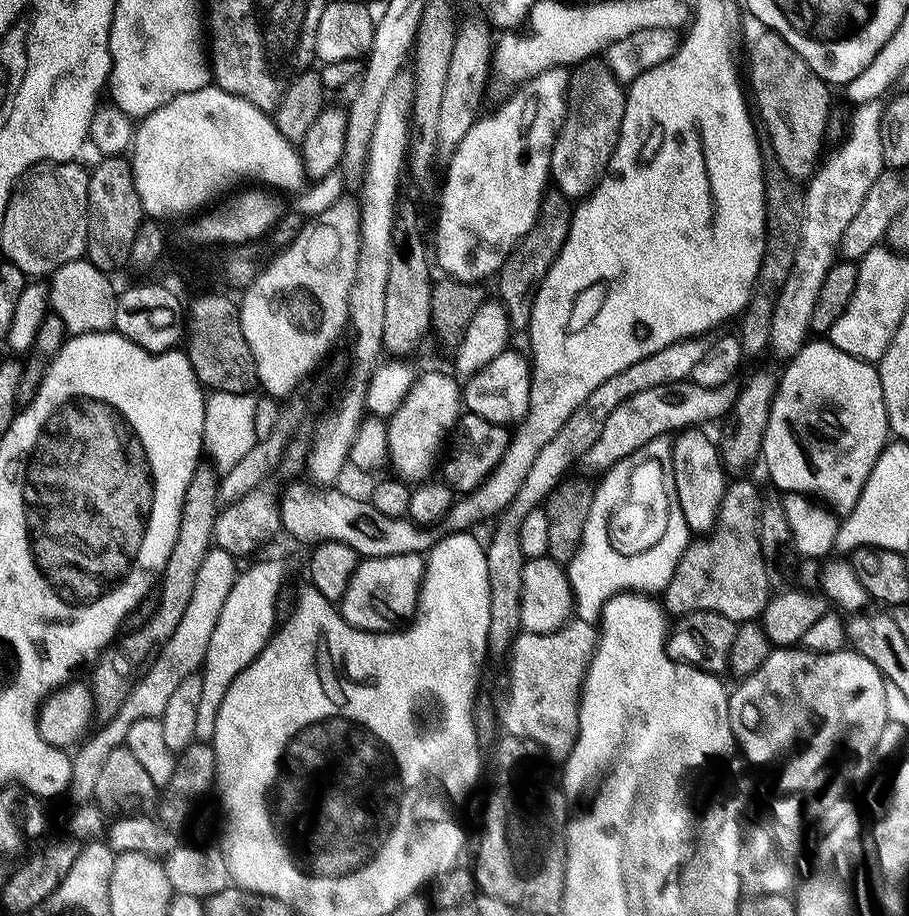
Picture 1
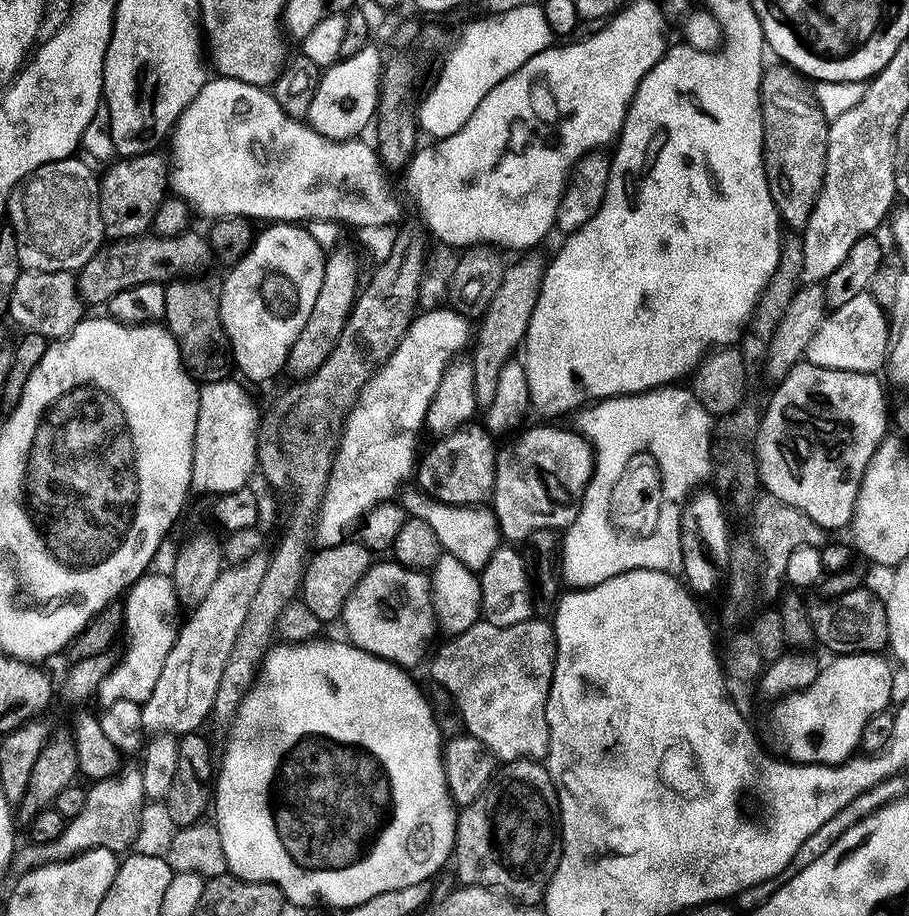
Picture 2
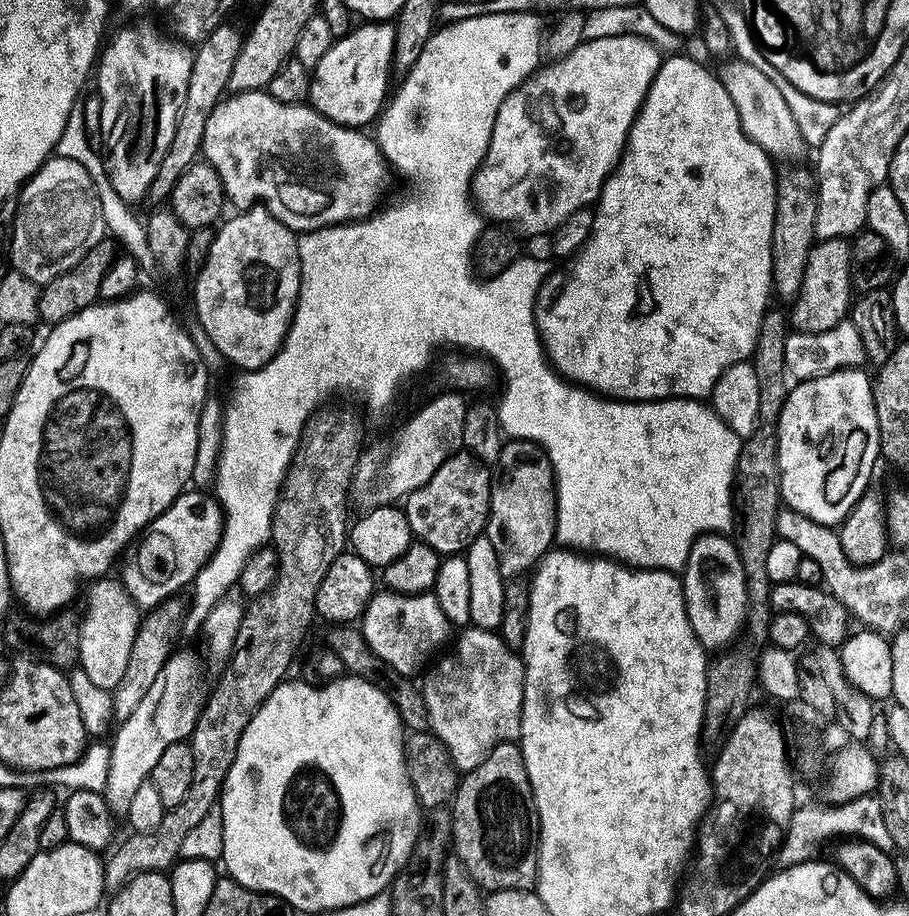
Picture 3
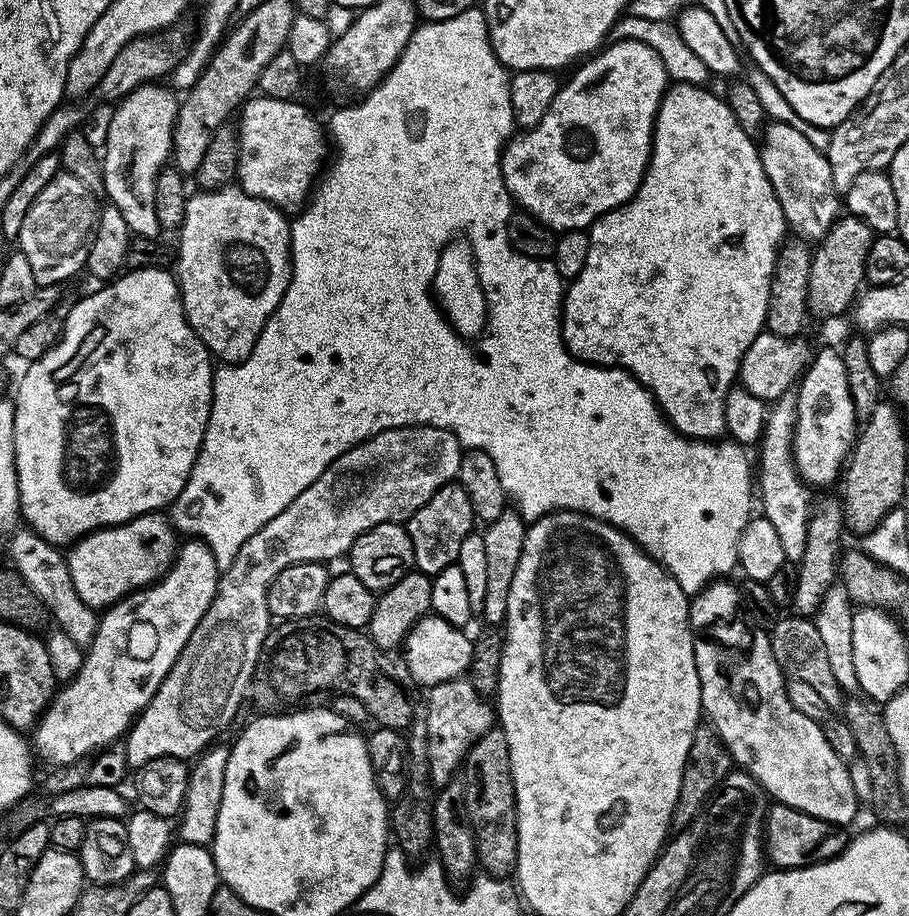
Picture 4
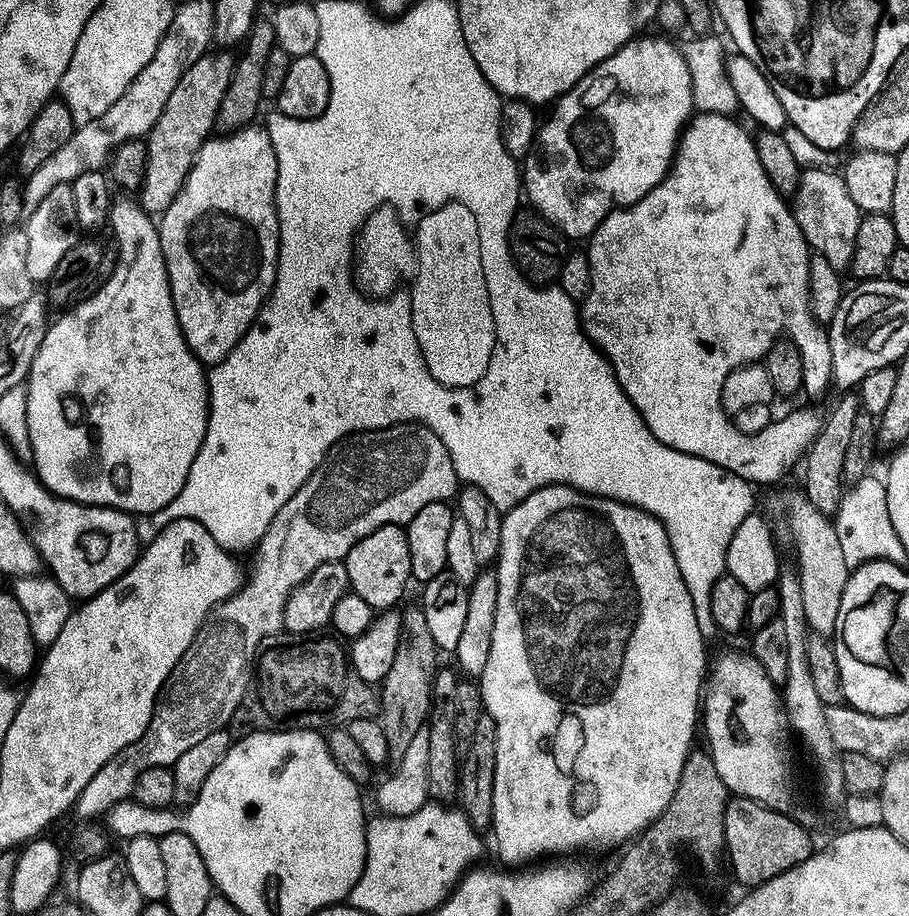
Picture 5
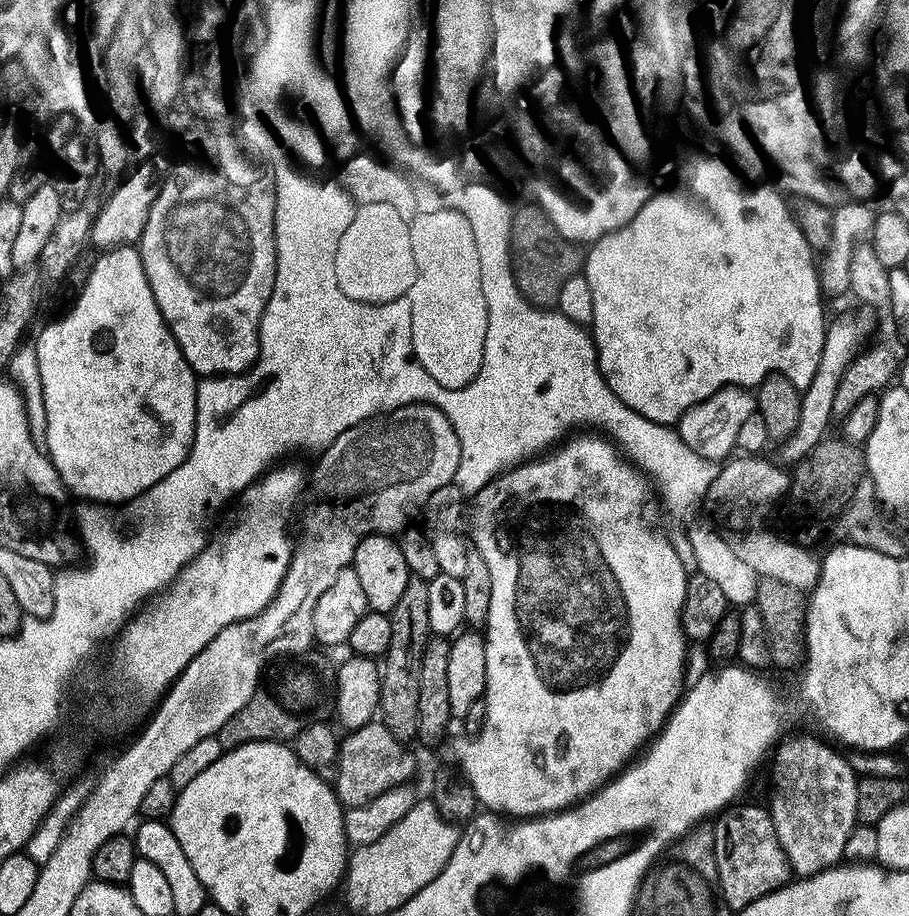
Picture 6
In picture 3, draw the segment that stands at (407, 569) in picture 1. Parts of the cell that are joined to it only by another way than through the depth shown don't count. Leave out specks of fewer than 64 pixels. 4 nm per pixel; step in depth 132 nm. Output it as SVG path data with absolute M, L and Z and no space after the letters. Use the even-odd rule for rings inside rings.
M377 590L372 593L364 615L358 621L358 627L364 633L370 650L374 650L382 663L396 672L412 674L415 668L427 660L432 650L447 640L452 621L435 593L411 596L401 592Z

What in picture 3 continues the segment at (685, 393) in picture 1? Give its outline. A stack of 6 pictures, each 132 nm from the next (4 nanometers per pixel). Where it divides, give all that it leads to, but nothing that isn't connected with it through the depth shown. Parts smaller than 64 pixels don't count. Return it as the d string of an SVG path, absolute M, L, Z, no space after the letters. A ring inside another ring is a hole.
M509 439L500 451L499 468L500 473L495 473L492 486L486 534L490 538L490 546L494 546L494 554L498 554L498 570L504 577L511 578L523 576L529 570L535 569L541 557L553 547L556 534L556 493L552 467L542 455L539 446L531 440Z

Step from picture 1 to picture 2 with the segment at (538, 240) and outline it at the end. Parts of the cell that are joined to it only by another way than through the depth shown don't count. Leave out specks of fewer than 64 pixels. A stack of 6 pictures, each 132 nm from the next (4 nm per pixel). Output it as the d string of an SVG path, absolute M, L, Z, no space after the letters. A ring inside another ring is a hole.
M532 250L524 256L521 260L516 260L507 265L504 269L504 277L502 278L502 286L498 286L498 294L494 294L494 298L490 302L490 306L484 311L482 319L479 321L480 332L478 328L478 335L474 340L474 348L476 350L471 355L472 369L474 370L474 394L476 395L477 409L488 409L491 402L494 401L494 396L498 392L500 386L500 375L508 362L517 355L518 349L523 345L524 335L528 333L530 326L530 314L534 314L534 306L538 302L538 294L540 287L544 281L544 270L546 267L545 257L539 256L539 251Z

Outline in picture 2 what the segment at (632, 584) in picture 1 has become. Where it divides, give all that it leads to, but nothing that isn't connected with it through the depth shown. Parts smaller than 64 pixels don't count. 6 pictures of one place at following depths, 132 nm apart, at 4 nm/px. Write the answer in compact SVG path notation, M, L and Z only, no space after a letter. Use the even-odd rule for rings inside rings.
M665 386L653 388L651 392L638 392L634 396L614 396L611 400L601 400L591 406L585 406L575 413L575 427L581 436L589 441L594 449L594 467L592 481L584 492L584 499L580 502L580 513L576 520L566 529L562 536L562 559L559 561L559 570L562 580L569 589L592 588L596 584L606 582L623 572L630 570L658 570L659 572L679 573L684 567L682 562L682 546L680 545L680 514L689 499L690 491L701 487L705 479L709 479L712 471L712 433L714 431L714 417L698 402L698 398L687 387Z

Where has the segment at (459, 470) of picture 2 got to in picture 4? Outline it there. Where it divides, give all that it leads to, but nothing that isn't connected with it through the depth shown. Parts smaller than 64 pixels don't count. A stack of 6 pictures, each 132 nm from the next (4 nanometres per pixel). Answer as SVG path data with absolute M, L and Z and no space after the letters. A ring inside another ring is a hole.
M453 482L439 488L434 498L430 498L426 506L422 506L406 521L410 542L414 546L415 571L433 577L446 570L446 566L455 564L462 542L466 542L476 523L474 506L470 506L470 494L466 494L460 483Z

